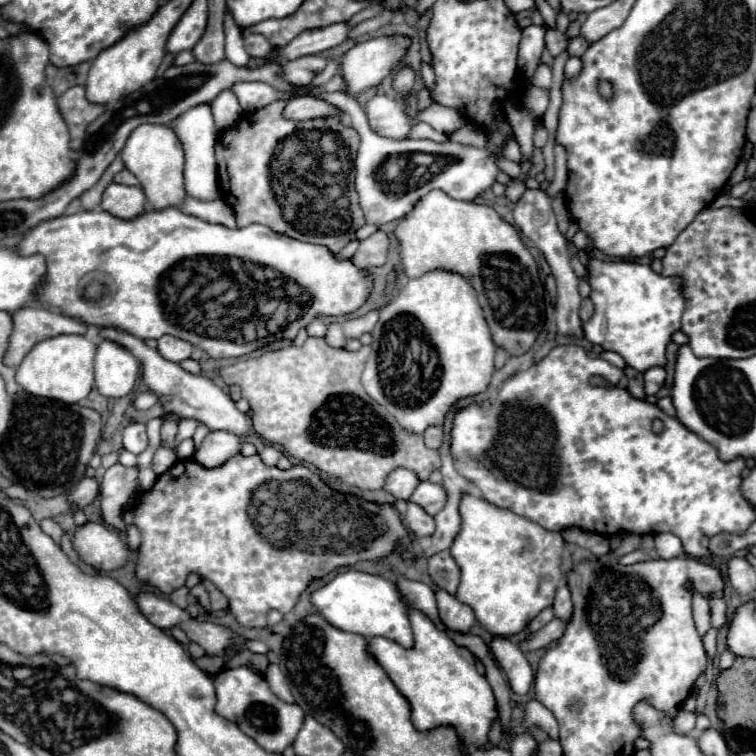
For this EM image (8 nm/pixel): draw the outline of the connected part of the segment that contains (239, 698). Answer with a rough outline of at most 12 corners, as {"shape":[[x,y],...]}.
{"shape":[[247,667],[213,677],[215,711],[265,751],[283,753],[301,707]]}

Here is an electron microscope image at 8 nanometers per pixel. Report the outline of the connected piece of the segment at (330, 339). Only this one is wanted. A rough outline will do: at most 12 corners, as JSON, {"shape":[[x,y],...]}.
{"shape":[[339,323],[329,325],[325,341],[331,347],[345,347]]}

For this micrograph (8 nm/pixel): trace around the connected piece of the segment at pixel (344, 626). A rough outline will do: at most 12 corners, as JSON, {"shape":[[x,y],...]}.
{"shape":[[343,571],[311,595],[333,627],[413,647],[393,581]]}

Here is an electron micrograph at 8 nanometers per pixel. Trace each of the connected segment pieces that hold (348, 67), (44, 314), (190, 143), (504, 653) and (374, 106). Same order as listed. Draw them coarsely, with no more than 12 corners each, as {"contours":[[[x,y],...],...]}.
{"contours":[[[409,35],[357,43],[341,59],[349,93],[377,87],[401,65]],[[31,305],[13,313],[5,363],[53,335],[85,335],[87,325]],[[209,103],[169,127],[185,149],[185,191],[219,199],[217,125]],[[495,637],[491,653],[507,673],[511,689],[525,695],[535,673],[523,651]],[[387,95],[367,107],[369,125],[389,139],[407,139],[411,117]]]}

